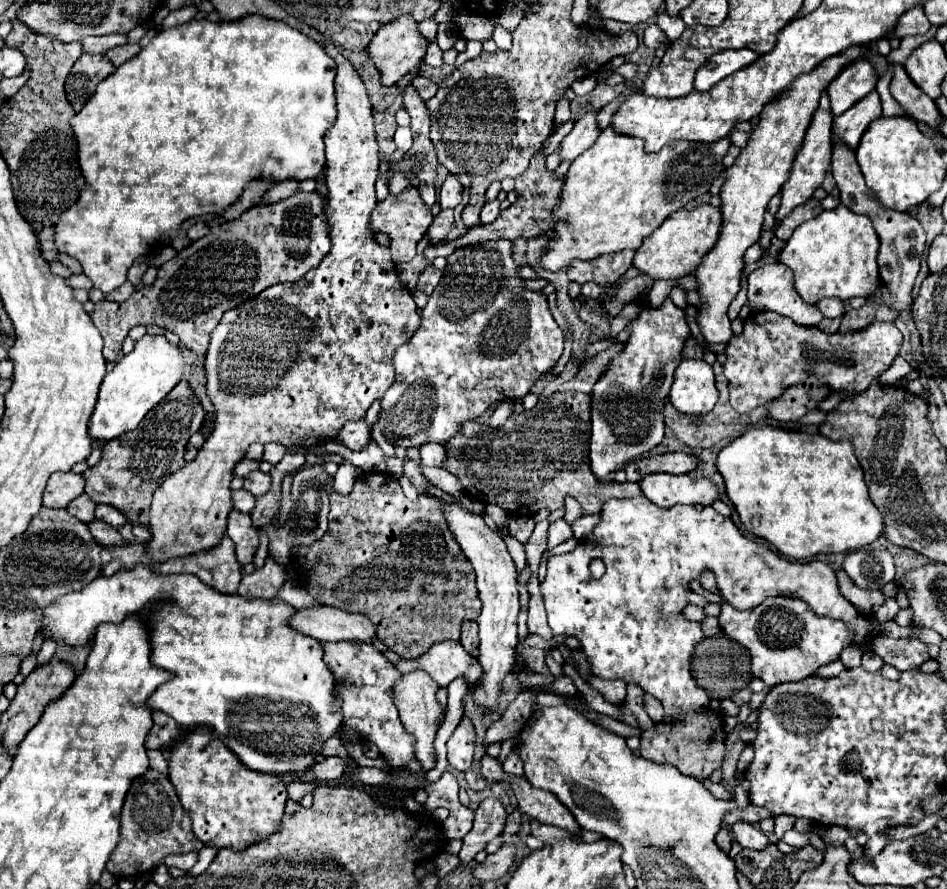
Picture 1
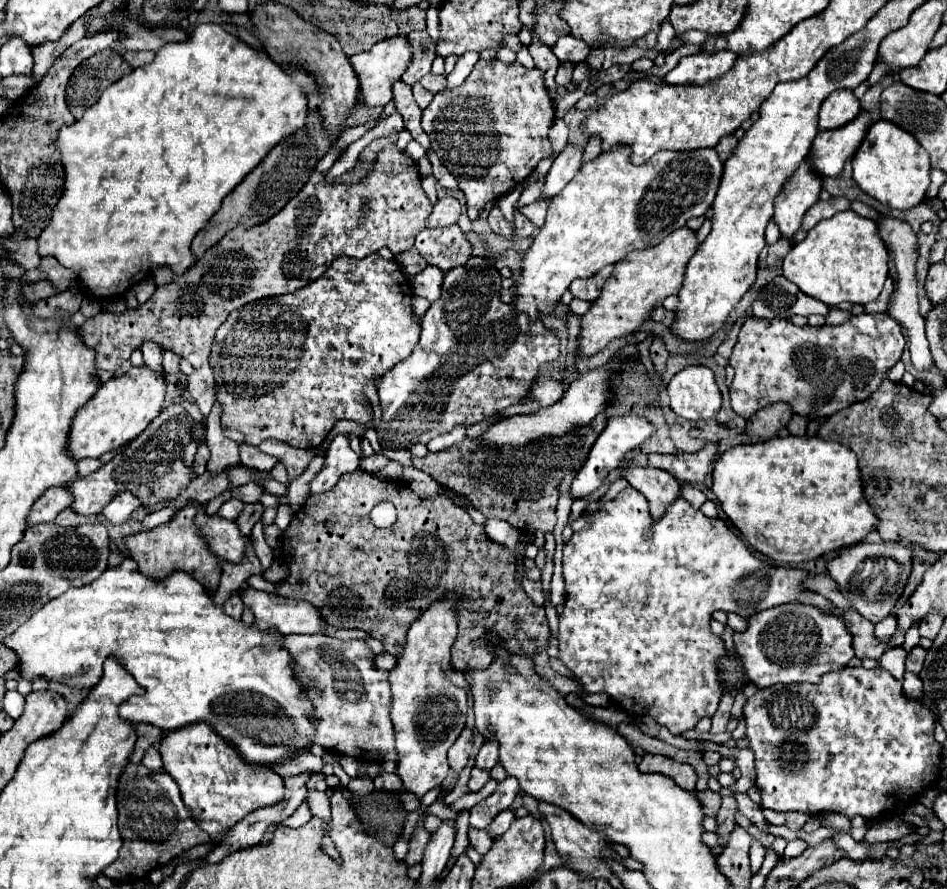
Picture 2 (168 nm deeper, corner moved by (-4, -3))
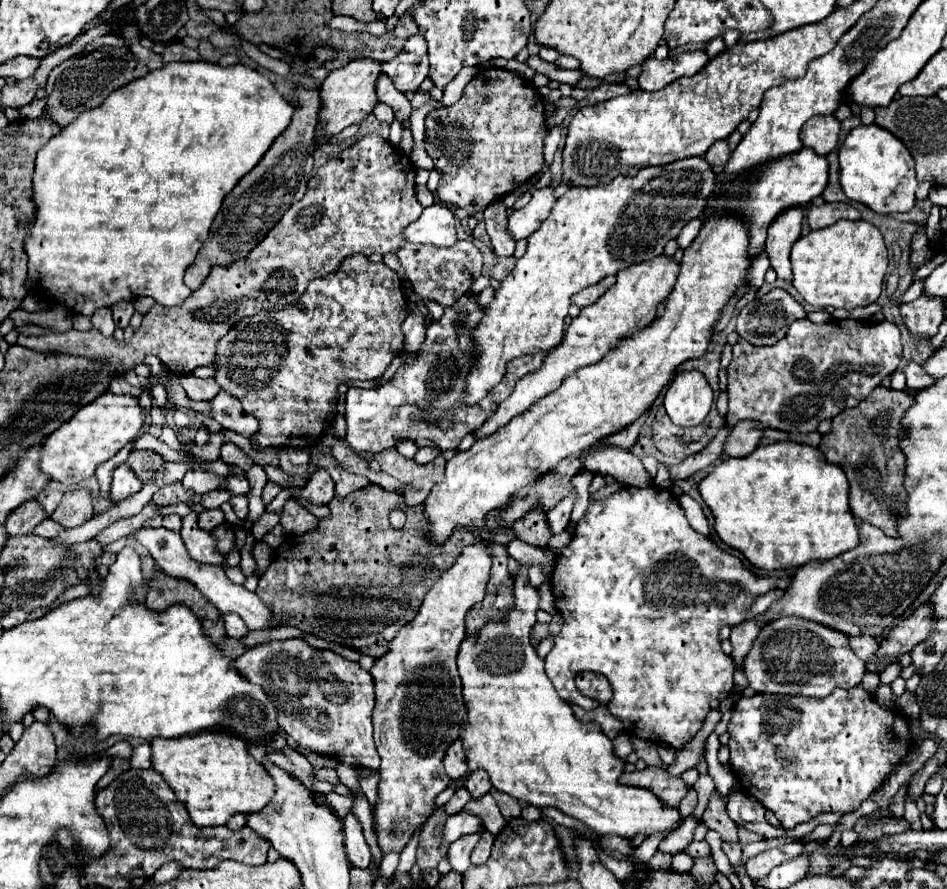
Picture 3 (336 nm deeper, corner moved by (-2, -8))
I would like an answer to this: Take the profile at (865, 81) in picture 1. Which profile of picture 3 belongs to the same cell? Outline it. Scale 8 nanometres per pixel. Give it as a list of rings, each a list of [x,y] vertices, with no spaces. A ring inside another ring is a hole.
[[[815,116],[803,124],[801,142],[817,154],[829,154],[837,146],[841,122],[835,116]]]

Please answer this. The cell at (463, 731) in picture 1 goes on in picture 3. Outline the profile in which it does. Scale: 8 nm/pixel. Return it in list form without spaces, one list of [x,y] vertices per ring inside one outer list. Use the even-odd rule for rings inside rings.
[[[455,740],[443,758],[445,764],[445,772],[451,776],[451,780],[461,780],[467,776],[469,768],[467,768],[467,760],[465,760],[465,750],[461,746],[461,740]]]

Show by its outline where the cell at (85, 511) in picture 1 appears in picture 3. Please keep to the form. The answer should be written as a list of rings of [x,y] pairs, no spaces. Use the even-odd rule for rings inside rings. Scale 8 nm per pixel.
[[[51,518],[43,520],[43,522],[41,522],[41,524],[37,524],[37,528],[33,530],[33,534],[41,536],[41,538],[53,538],[53,536],[57,536],[59,532],[61,532],[61,524],[53,522]]]

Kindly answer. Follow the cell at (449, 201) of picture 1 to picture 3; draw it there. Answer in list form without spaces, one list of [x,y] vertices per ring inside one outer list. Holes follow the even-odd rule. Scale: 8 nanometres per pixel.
[[[433,204],[423,210],[419,220],[403,230],[405,240],[415,244],[433,244],[437,248],[449,248],[457,242],[455,216],[445,204]]]

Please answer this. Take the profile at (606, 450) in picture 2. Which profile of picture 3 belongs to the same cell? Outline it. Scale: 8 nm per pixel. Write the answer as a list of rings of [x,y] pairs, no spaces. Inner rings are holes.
[[[571,490],[549,514],[547,514],[547,524],[551,534],[561,534],[567,524],[569,524],[569,516],[571,516],[571,508],[573,508],[573,498],[575,498],[575,490]]]

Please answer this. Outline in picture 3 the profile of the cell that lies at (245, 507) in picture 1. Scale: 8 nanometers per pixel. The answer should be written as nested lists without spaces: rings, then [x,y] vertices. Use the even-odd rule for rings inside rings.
[[[215,508],[215,510],[203,510],[201,514],[199,514],[199,518],[197,518],[197,524],[201,526],[201,530],[213,530],[213,528],[217,528],[221,522],[223,522],[225,518],[223,518],[223,510],[219,510],[219,508]]]

